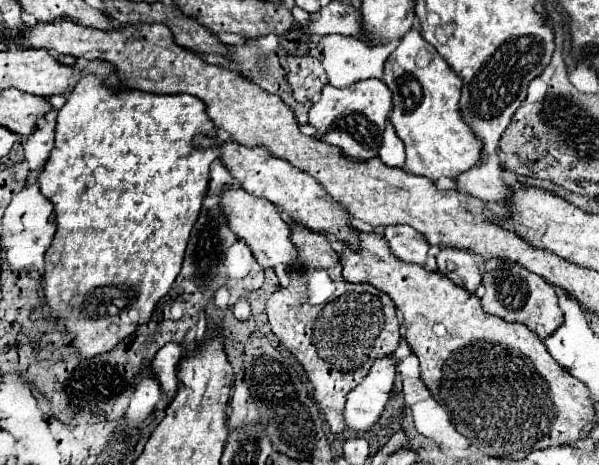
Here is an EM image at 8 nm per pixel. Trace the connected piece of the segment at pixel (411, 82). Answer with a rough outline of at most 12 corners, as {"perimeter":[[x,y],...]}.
{"perimeter":[[410,30],[384,64],[406,168],[478,164],[460,76]]}

